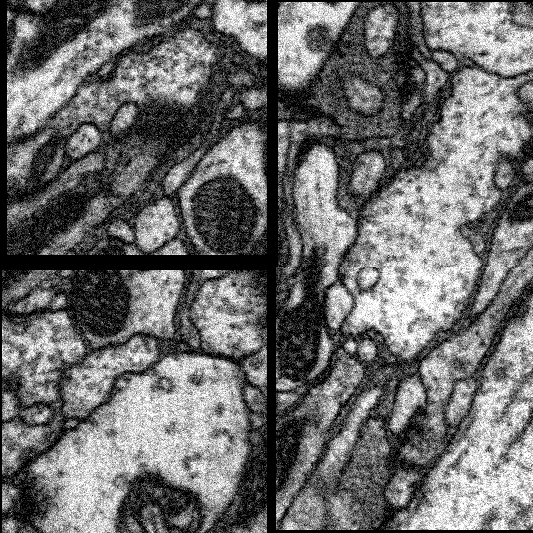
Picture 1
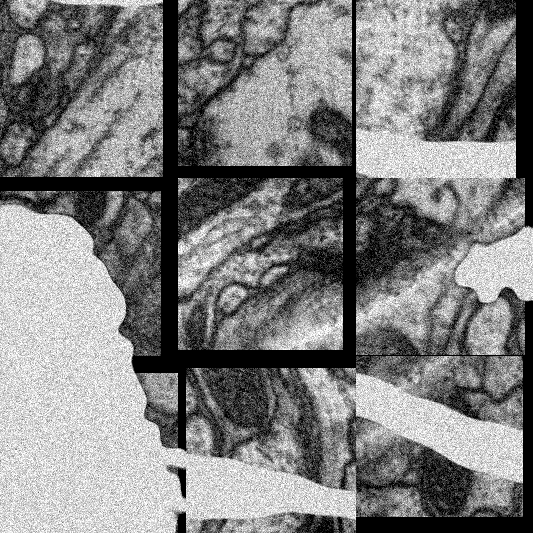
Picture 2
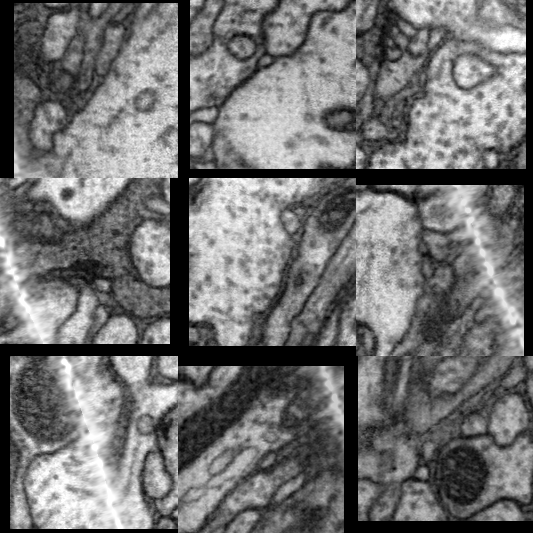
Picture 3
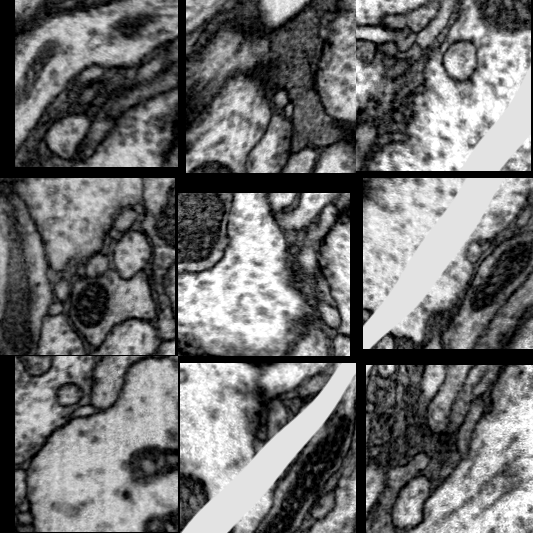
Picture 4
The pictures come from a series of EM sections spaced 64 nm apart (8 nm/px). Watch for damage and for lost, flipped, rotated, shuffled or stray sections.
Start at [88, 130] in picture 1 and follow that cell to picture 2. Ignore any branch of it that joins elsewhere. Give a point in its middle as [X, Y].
[232, 296]

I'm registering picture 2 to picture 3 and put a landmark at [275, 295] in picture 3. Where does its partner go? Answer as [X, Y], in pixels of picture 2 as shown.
[440, 105]

